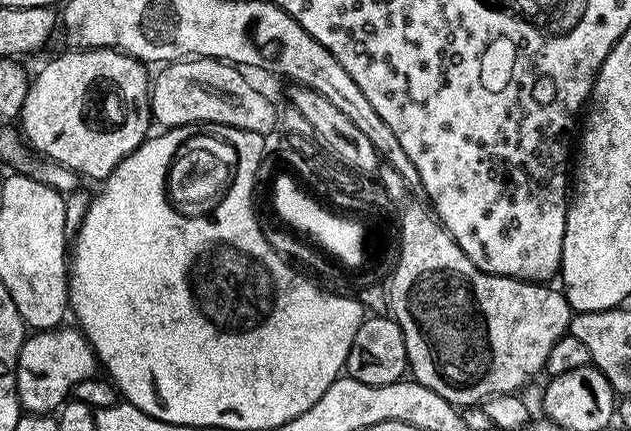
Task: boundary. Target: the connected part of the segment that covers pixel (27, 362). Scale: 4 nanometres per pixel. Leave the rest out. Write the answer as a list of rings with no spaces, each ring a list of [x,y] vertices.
[[[59,325],[48,331],[27,334],[16,365],[16,389],[23,412],[50,415],[71,398],[76,384],[95,378],[100,364],[90,342],[77,326]]]

